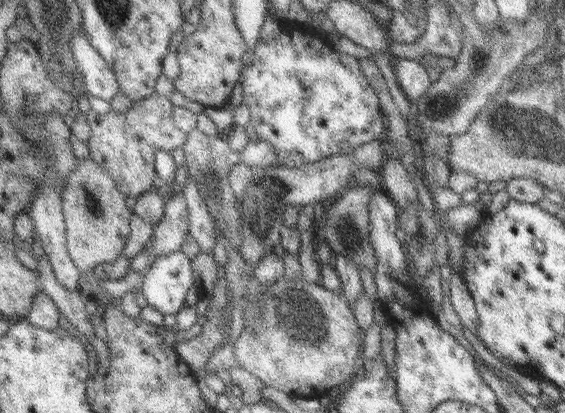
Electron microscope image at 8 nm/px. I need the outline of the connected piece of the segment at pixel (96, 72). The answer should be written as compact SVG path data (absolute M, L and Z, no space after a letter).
M81 30L71 36L67 49L75 62L75 71L83 77L84 93L109 102L118 93L115 77L106 61L89 45Z

